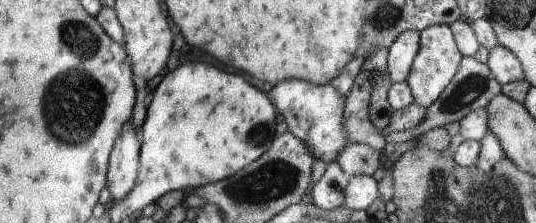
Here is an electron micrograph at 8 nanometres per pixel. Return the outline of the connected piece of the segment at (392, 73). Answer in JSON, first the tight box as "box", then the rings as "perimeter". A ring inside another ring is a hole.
{"box":[386,31,421,83],"perimeter":[[[419,31],[402,32],[388,49],[386,72],[389,78],[393,83],[405,81],[421,49],[421,34]]]}

